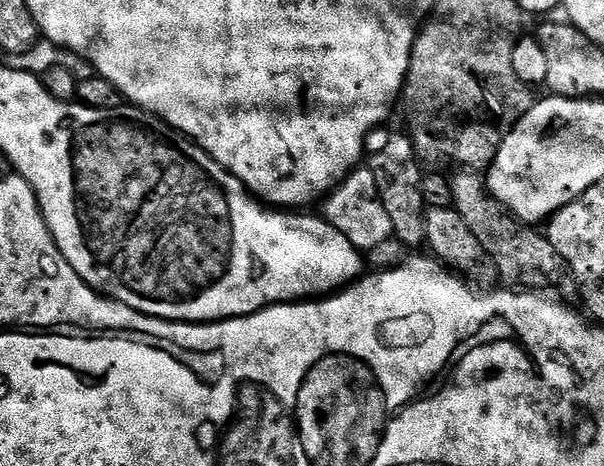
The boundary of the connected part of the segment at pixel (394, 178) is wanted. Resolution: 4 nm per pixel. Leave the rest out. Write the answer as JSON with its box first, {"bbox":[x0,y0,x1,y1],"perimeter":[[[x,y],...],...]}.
{"bbox":[367,133,426,245],"perimeter":[[[397,133],[373,158],[370,156],[367,167],[371,175],[375,175],[375,187],[379,191],[379,199],[383,203],[383,211],[391,218],[393,237],[405,245],[426,244],[425,240],[425,210],[423,199],[423,179],[425,173],[422,158],[418,157],[413,141],[404,133]]]}

